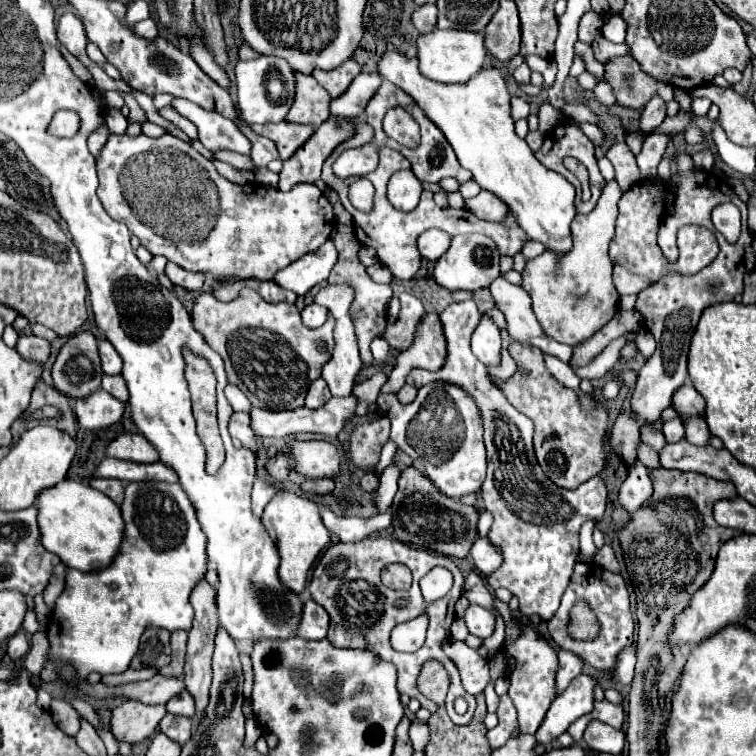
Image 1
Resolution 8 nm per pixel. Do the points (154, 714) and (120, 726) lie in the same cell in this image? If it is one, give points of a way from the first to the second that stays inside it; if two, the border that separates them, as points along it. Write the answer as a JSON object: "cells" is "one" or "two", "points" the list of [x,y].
{"cells":"one","points":[[139,722]]}

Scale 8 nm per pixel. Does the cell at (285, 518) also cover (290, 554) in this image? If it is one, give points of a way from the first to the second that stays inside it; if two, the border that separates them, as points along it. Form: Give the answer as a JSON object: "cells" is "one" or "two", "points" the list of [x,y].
{"cells":"one","points":[[287,537]]}

